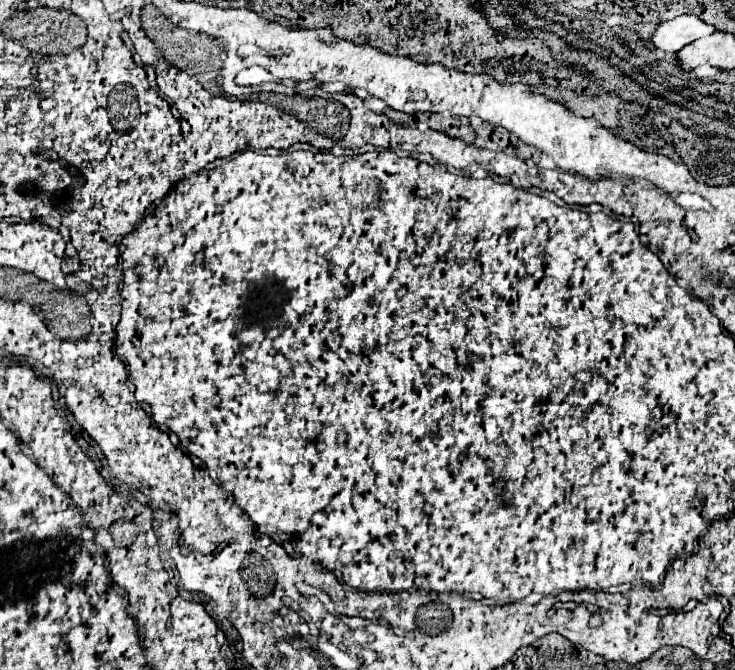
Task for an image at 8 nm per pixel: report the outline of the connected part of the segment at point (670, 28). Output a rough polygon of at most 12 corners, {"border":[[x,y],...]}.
{"border":[[696,15],[660,23],[652,33],[658,51],[678,53],[714,27]]}

